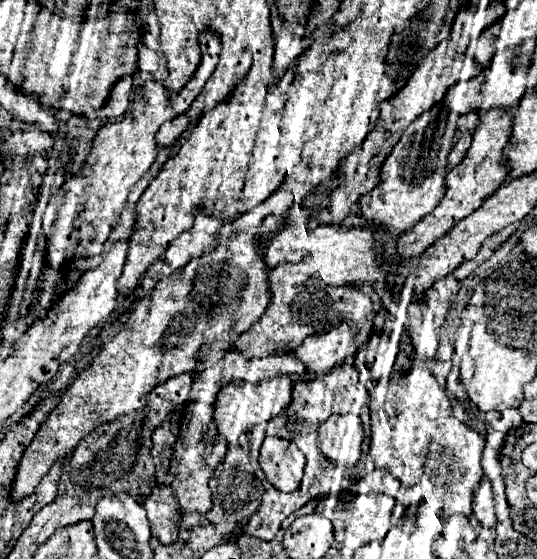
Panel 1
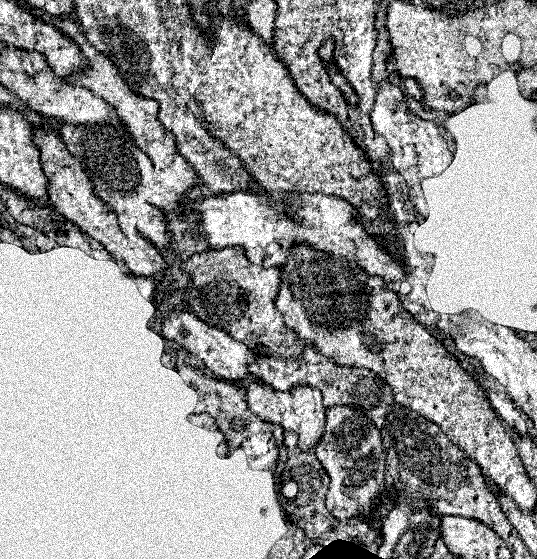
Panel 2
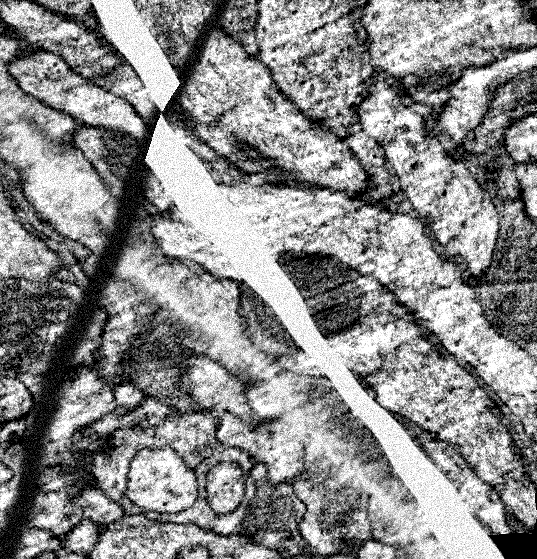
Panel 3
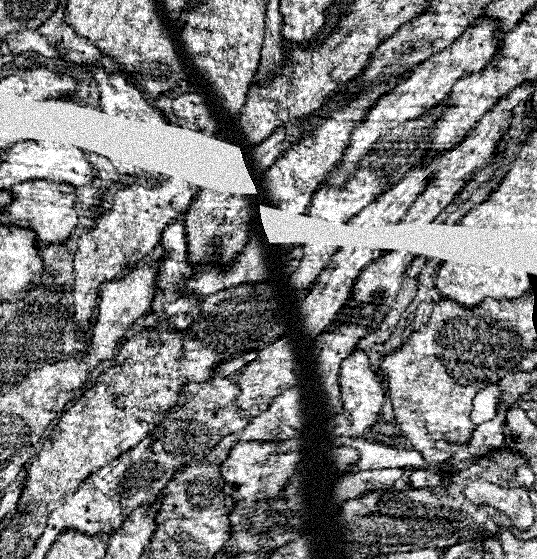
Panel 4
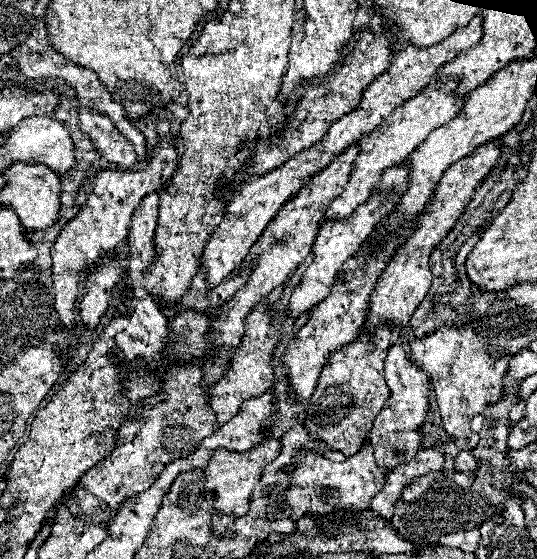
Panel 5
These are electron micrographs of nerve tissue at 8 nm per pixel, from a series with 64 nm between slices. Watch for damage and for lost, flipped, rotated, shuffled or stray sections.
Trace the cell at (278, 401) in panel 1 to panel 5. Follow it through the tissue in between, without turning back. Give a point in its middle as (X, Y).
(229, 480)

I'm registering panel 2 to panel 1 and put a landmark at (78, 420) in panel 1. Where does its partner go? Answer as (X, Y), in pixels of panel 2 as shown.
(460, 418)

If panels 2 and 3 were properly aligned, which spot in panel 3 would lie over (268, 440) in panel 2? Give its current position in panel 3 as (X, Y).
(236, 467)

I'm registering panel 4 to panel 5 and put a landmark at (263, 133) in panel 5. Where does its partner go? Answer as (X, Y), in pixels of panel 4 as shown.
(258, 97)

